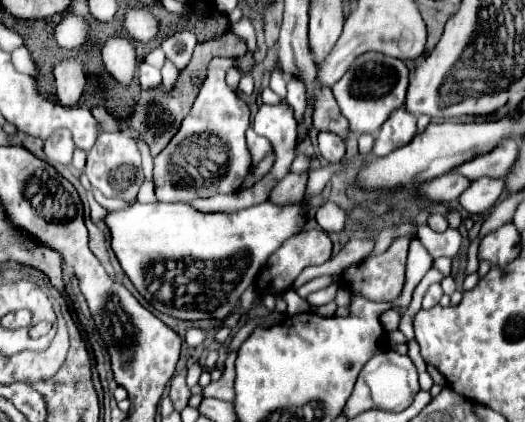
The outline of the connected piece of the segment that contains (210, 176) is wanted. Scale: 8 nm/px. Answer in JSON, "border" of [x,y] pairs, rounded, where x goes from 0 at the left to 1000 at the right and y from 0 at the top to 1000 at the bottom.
{"border":[[[482,126],[459,135],[410,135],[398,149],[394,187],[368,244],[364,268],[349,282],[345,306],[322,344],[295,372],[291,429],[295,467],[310,481],[364,481],[375,467],[406,467],[410,457],[444,457],[459,443],[478,396],[478,367],[467,344],[467,310],[474,301],[474,258],[455,225],[432,206],[429,173],[448,159],[478,173],[486,156]]]}

